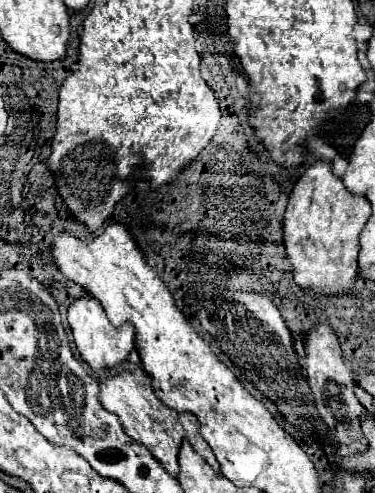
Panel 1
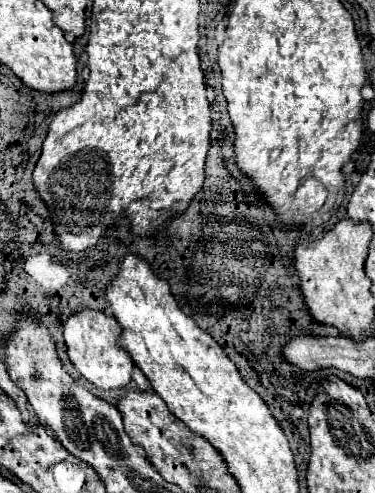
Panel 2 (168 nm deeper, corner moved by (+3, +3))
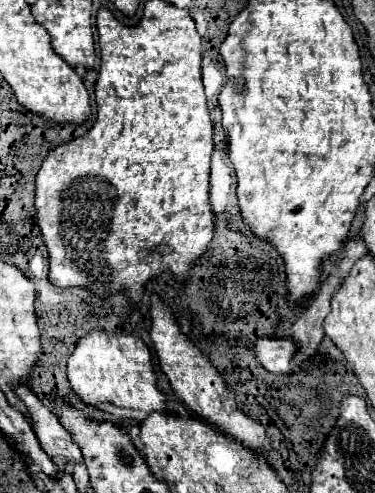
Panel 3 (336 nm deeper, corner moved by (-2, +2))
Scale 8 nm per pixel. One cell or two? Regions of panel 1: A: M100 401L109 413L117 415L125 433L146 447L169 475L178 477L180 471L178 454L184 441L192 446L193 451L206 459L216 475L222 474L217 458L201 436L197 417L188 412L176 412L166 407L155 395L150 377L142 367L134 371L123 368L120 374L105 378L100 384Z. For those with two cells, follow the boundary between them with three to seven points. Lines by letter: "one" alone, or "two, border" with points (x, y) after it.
A: one

